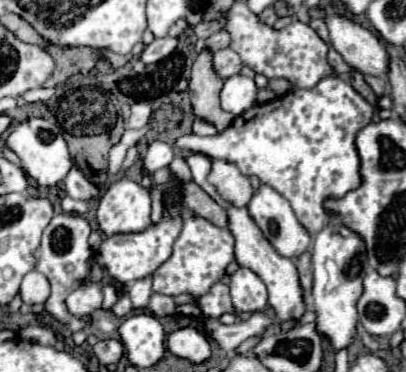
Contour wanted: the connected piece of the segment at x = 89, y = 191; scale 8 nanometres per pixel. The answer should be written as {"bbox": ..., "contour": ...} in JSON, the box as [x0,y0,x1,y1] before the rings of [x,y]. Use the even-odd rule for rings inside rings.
{"bbox":[64,166,100,200],"contour":[[[76,166],[70,170],[68,178],[64,178],[64,190],[74,200],[92,200],[92,198],[100,196],[98,188],[92,182],[88,182]]]}

